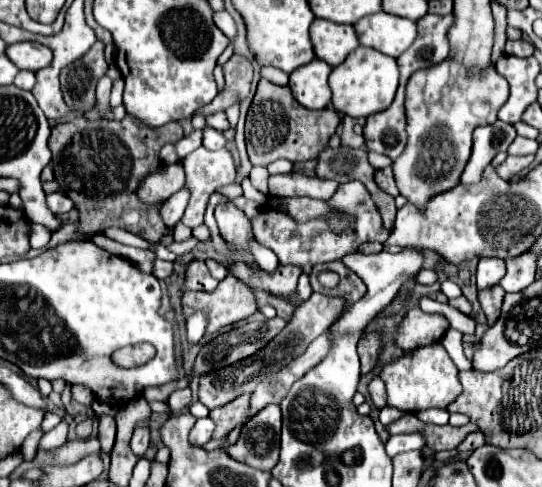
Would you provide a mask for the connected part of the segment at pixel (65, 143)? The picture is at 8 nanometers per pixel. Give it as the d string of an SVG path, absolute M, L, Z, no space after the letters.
M130 114L120 122L88 120L76 116L70 122L60 122L48 140L52 150L52 168L56 182L66 190L68 198L80 212L82 232L102 232L108 226L124 228L148 242L158 242L166 232L160 218L160 202L146 204L138 198L136 190L148 174L160 172L164 164L158 154L166 142L178 142L182 138L182 126L168 122L152 128L144 126Z

